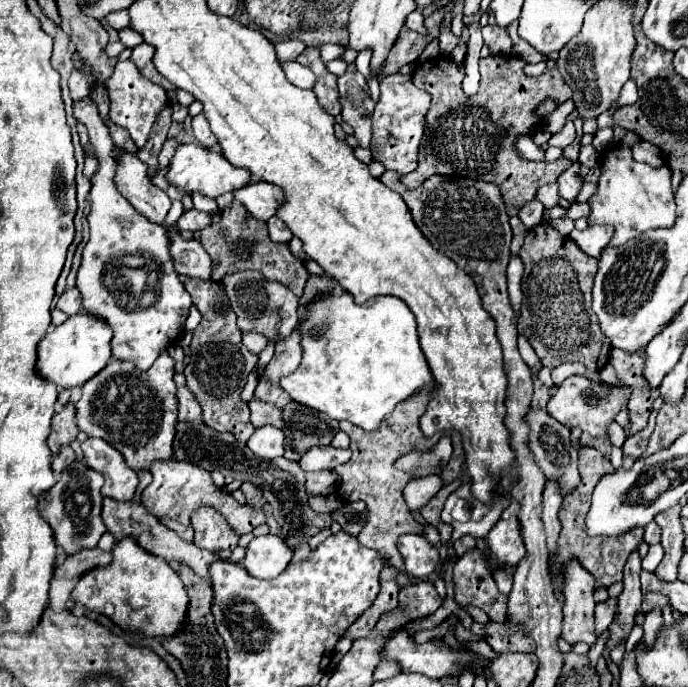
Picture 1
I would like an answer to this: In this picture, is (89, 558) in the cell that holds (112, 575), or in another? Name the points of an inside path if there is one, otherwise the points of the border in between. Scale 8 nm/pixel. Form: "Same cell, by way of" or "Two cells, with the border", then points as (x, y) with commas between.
Two cells, with the border (74, 606), (70, 602), (70, 595), (78, 584), (80, 577), (89, 573), (92, 569), (110, 565), (113, 559), (111, 552)

